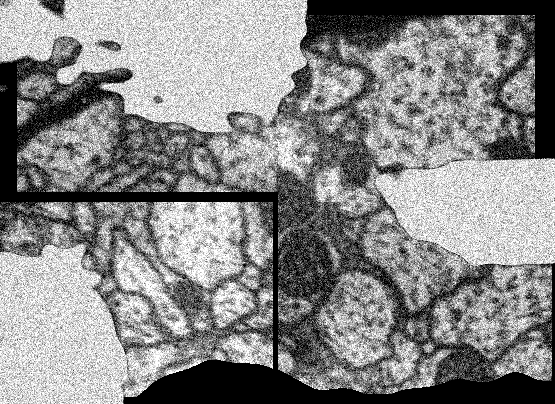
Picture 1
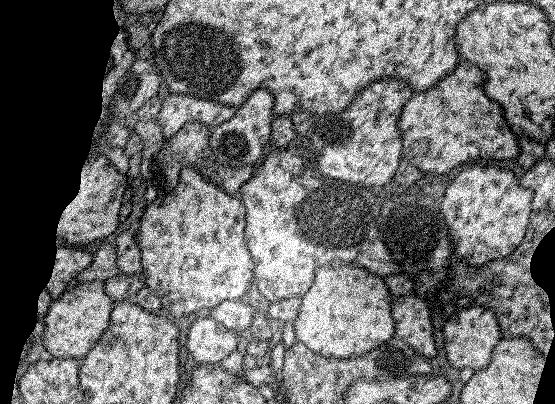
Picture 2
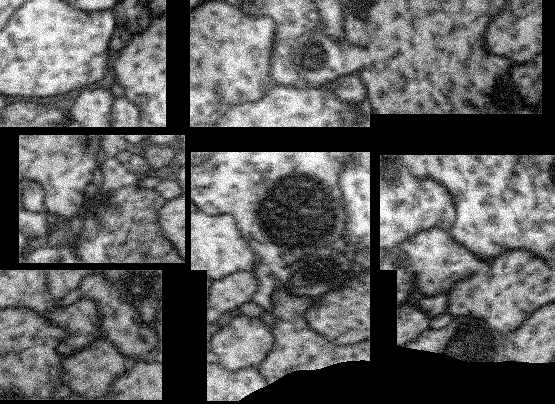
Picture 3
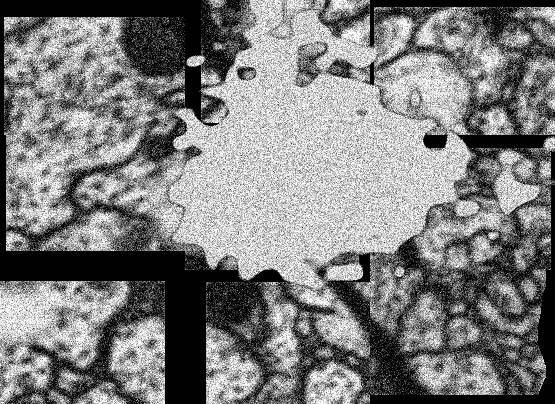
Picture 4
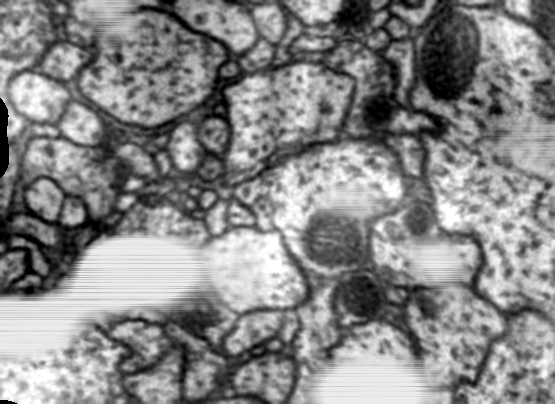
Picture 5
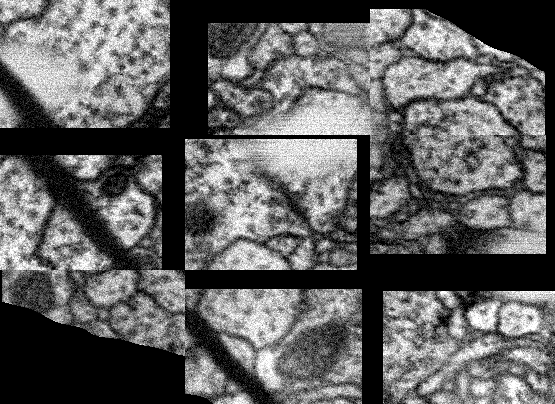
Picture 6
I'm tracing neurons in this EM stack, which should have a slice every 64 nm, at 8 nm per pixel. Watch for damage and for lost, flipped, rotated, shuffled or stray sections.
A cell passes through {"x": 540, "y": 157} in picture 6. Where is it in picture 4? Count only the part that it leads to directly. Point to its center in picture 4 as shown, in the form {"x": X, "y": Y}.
{"x": 495, "y": 128}

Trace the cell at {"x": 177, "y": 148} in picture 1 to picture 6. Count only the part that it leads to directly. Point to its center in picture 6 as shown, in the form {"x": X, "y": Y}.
{"x": 351, "y": 218}

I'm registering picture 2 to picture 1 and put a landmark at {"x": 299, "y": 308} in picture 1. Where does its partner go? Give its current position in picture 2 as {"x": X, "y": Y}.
{"x": 445, "y": 264}

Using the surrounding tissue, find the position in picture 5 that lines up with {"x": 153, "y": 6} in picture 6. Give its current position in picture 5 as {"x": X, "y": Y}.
{"x": 475, "y": 92}

